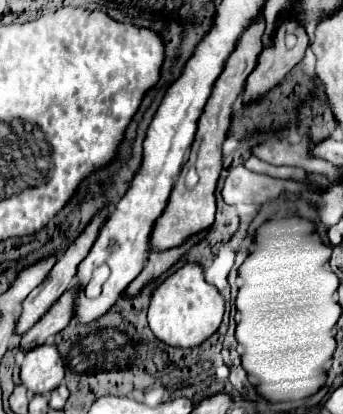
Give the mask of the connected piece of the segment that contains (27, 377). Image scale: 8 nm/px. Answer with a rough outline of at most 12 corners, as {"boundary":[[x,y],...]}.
{"boundary":[[55,344],[25,352],[21,380],[49,394],[65,376]]}

